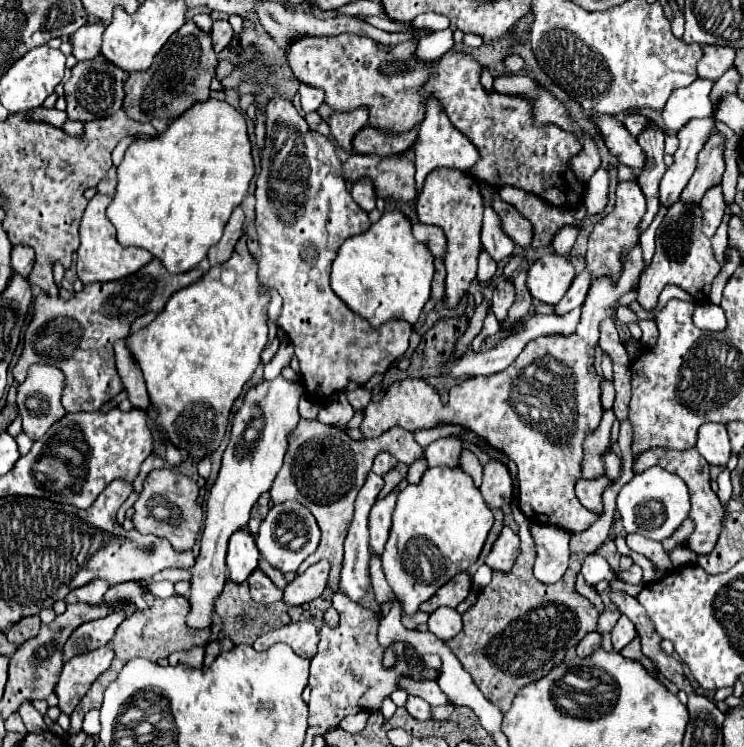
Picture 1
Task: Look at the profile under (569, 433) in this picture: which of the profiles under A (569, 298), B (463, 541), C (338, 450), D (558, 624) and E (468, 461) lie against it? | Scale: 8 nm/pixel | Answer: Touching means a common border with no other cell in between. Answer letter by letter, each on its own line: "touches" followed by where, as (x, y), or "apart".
A: touches (586, 294)
B: apart
C: touches (390, 429)
D: touches (522, 511)
E: apart

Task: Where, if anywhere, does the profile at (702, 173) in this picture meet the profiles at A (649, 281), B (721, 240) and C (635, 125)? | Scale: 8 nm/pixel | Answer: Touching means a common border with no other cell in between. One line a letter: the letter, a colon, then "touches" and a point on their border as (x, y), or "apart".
A: touches (689, 202)
B: apart
C: apart

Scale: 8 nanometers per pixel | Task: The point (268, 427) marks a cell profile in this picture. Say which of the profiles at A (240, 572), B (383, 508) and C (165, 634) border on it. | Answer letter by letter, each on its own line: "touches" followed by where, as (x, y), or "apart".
A: touches (227, 548)
B: apart
C: touches (187, 615)

